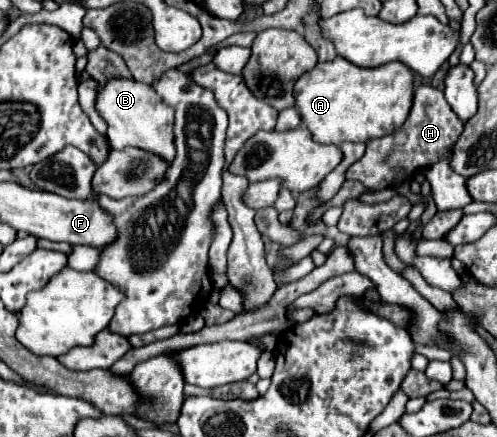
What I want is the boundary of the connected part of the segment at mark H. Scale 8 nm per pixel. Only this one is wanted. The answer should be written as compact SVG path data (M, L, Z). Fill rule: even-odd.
M419 86L413 94L411 116L395 132L397 134L369 140L365 156L347 170L347 178L363 182L367 188L369 186L377 186L377 190L389 188L397 174L413 174L417 168L425 168L441 160L447 148L451 148L457 142L459 134L463 132L463 122L455 116L441 90L433 86Z

